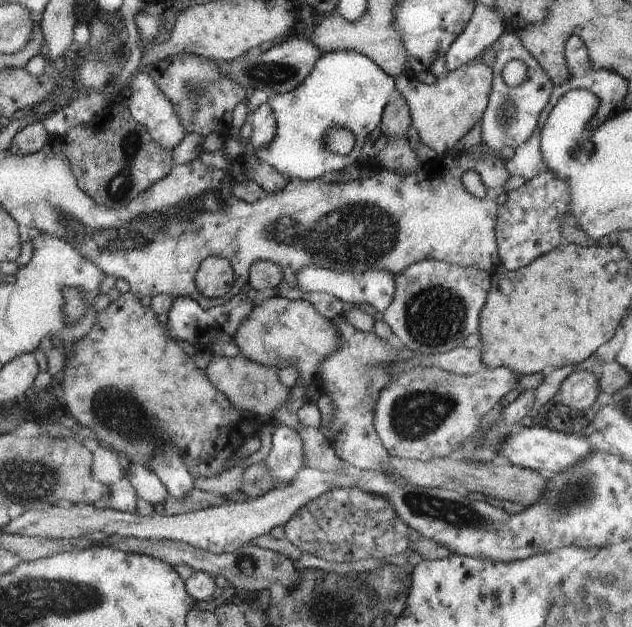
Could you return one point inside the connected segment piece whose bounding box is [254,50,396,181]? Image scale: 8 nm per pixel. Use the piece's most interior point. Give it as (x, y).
(345, 89)

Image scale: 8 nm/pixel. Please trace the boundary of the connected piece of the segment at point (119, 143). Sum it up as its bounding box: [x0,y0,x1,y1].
[61,100,174,210]

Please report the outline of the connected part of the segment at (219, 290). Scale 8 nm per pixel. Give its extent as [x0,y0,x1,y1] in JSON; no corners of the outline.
[194,256,234,299]

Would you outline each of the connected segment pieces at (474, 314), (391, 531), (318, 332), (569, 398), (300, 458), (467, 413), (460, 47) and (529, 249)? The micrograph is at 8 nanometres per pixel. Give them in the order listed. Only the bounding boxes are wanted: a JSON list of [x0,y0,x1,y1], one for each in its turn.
[[379,260,491,354],[283,488,410,562],[232,296,342,386],[558,370,600,410],[264,424,304,485],[374,366,518,461],[445,3,505,71],[494,167,570,270]]

